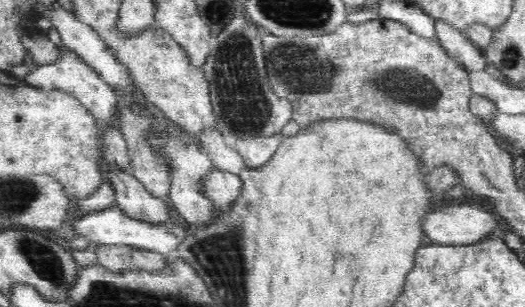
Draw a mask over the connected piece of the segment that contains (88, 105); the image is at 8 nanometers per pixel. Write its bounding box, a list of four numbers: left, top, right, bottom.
[21,27,118,124]

